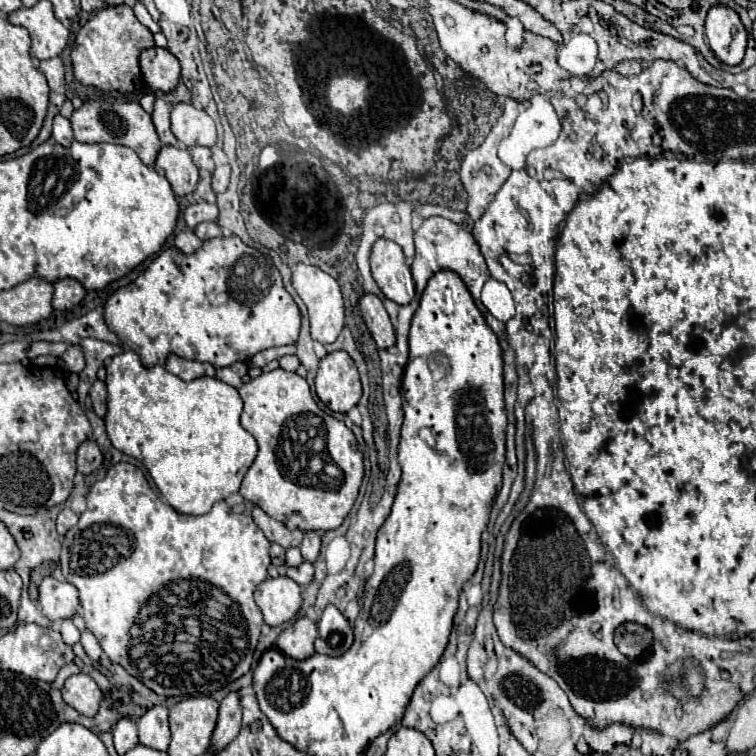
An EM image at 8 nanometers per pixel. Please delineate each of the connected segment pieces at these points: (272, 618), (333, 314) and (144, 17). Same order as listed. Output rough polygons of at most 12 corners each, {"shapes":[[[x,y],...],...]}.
{"shapes":[[[288,576],[254,592],[268,626],[288,622],[302,606],[302,588]],[[294,266],[292,286],[308,306],[312,338],[344,328],[338,282],[316,266]],[[136,2],[136,18],[152,32],[160,32],[160,26],[152,20],[146,6]]]}

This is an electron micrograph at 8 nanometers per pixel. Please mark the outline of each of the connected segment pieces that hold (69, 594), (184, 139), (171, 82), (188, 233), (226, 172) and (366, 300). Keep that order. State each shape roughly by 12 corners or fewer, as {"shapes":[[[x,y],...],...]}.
{"shapes":[[[46,576],[38,586],[42,612],[52,622],[72,618],[78,590]],[[194,104],[172,108],[172,132],[186,146],[214,146],[214,120]],[[166,48],[142,50],[140,68],[154,92],[180,84],[180,62]],[[190,228],[174,238],[174,246],[184,254],[196,252],[204,240]],[[222,164],[214,170],[212,188],[216,194],[224,192],[230,182],[230,164]],[[364,294],[360,312],[378,348],[396,344],[394,326],[378,296]]]}

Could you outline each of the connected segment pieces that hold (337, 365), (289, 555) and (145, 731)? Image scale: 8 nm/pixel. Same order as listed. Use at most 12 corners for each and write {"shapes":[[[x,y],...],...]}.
{"shapes":[[[344,352],[320,360],[316,394],[346,414],[360,402],[354,360]],[[300,548],[286,550],[284,568],[296,568],[304,562]],[[152,706],[138,720],[140,744],[168,750],[168,708]]]}

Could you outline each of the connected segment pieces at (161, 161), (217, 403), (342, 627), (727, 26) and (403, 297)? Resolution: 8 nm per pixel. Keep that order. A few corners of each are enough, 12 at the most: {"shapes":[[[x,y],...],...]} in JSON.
{"shapes":[[[162,146],[154,168],[176,196],[192,194],[198,168],[186,148]],[[134,350],[106,366],[106,432],[180,514],[238,492],[242,398]],[[326,606],[316,652],[340,656],[354,634],[346,616]],[[722,4],[708,10],[706,38],[718,60],[740,64],[746,30]],[[380,238],[372,276],[386,298],[408,304],[414,280],[402,248]]]}

